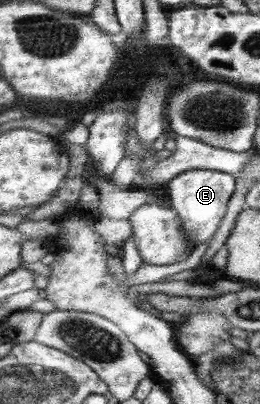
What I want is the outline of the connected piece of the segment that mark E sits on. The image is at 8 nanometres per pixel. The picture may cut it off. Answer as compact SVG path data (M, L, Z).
M189 170L179 174L166 186L166 198L181 216L191 247L209 242L218 230L229 209L229 202L236 193L236 176L217 170Z

